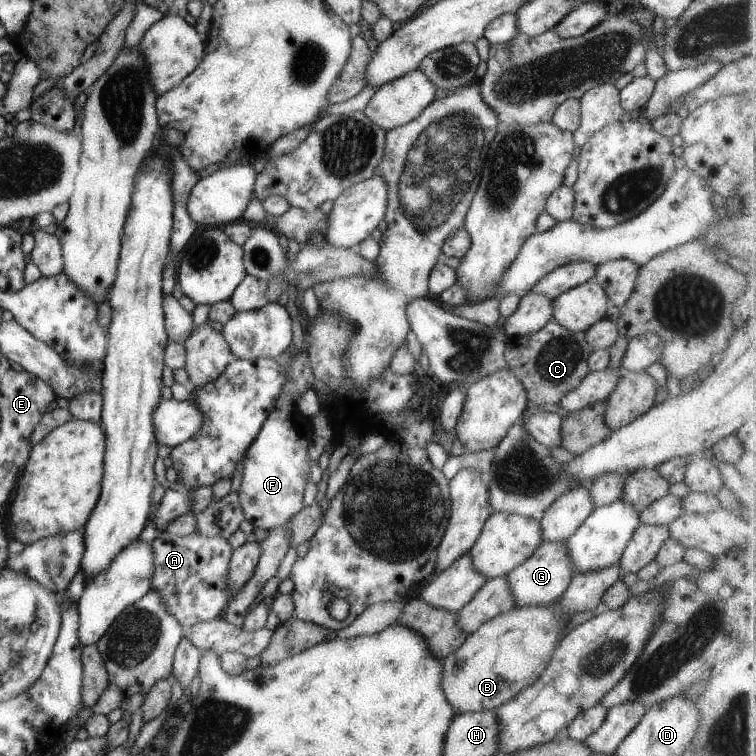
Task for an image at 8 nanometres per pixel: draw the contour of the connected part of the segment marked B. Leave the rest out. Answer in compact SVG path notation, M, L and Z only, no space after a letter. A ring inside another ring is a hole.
M557 603L550 606L514 606L512 610L498 614L469 633L464 644L442 661L442 690L454 714L496 710L524 688L534 684L550 664L554 650L560 646L559 638L569 619L564 620L562 614L558 614Z

